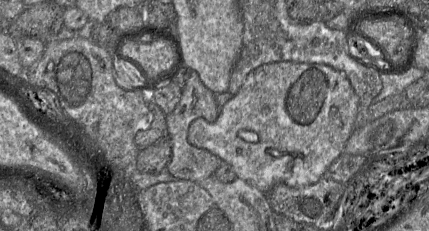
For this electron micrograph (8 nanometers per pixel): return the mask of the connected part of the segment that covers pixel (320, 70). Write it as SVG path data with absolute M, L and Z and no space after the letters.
M291 61L268 63L259 66L247 75L237 94L222 106L216 121L209 123L203 118L195 119L189 126L188 142L197 148L205 149L218 156L223 162L226 162L233 168L237 178L244 180L263 193L269 192L276 184L285 184L290 187L305 187L317 183L324 177L332 162L344 153L346 142L355 130L355 120L359 110L359 97L344 72L335 70L325 64Z

